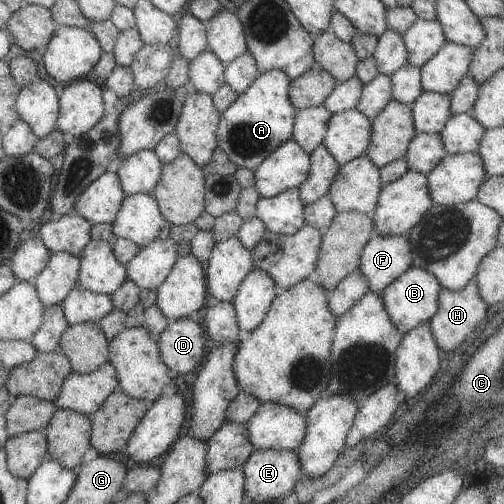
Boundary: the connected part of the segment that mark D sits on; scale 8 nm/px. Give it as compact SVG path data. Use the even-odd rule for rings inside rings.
M189 317L169 321L156 343L161 362L185 377L195 372L207 351L201 326Z

